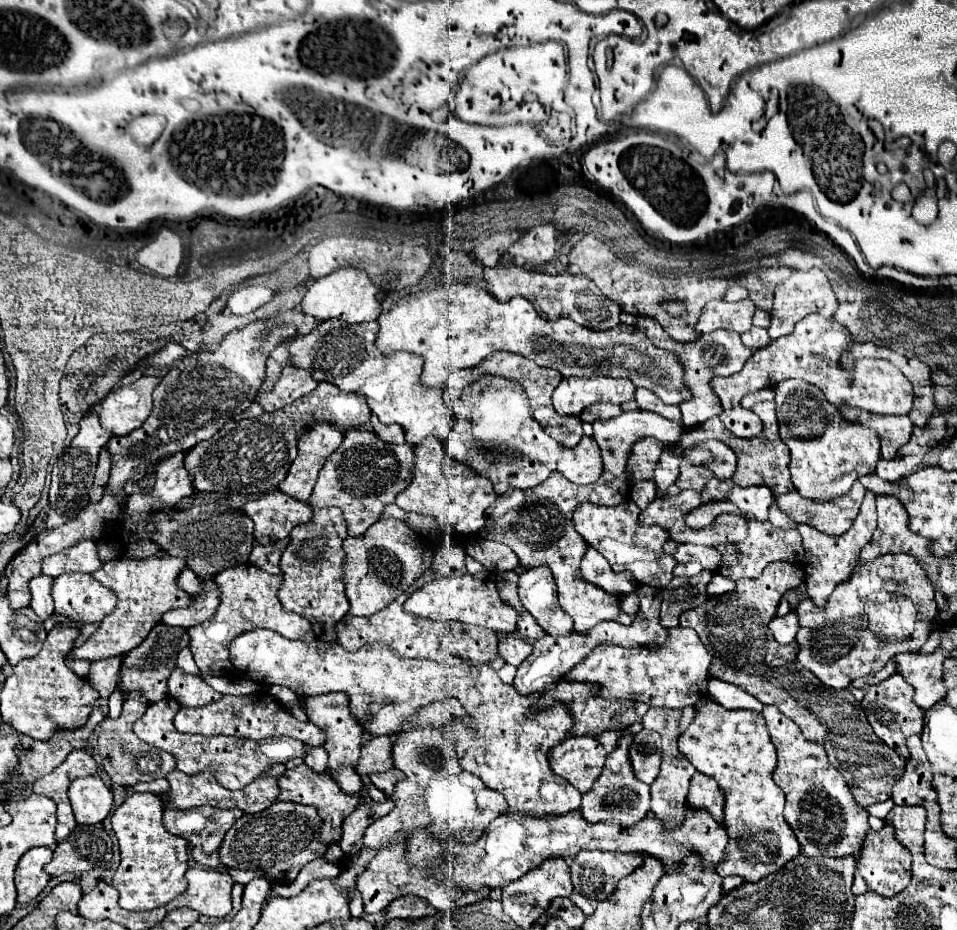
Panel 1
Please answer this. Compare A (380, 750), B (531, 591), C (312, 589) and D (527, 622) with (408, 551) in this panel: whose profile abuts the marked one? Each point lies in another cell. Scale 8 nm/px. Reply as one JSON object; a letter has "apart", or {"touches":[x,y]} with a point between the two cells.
{"A":"apart","B":"apart","C":{"touches":[343,576]},"D":"apart"}

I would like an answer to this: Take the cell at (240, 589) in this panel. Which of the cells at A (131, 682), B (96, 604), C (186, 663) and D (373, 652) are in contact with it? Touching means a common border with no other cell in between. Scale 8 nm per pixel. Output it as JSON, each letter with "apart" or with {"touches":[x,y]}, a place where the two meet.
{"A":{"touches":[189,637]},"B":"apart","C":{"touches":[194,660]},"D":{"touches":[249,630]}}

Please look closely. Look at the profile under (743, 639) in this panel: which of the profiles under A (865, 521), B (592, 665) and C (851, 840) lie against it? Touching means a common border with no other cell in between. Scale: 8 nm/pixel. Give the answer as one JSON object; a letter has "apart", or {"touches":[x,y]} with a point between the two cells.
{"A":{"touches":[801,573]},"B":{"touches":[703,645]},"C":{"touches":[798,727]}}

